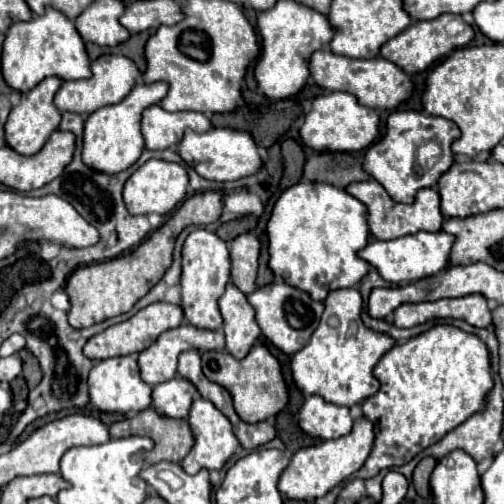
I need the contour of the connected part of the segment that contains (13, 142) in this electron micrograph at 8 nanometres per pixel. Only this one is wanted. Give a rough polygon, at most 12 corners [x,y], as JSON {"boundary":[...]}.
{"boundary":[[46,77],[12,107],[6,143],[38,153],[58,129],[54,95],[60,77]]}

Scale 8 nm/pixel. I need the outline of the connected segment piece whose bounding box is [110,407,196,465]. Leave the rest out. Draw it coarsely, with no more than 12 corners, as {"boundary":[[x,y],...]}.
{"boundary":[[148,407],[114,423],[112,437],[146,435],[146,463],[180,463],[194,447],[186,419]]}

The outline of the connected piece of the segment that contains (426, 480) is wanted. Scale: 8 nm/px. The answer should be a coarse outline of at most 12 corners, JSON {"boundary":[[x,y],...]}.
{"boundary":[[434,457],[422,459],[412,483],[420,497],[430,497],[430,475],[436,467]]}

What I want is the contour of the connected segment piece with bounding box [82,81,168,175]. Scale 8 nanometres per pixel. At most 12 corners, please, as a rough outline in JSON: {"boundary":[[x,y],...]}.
{"boundary":[[138,83],[124,101],[90,113],[82,161],[108,175],[144,151],[140,117],[168,93]]}

